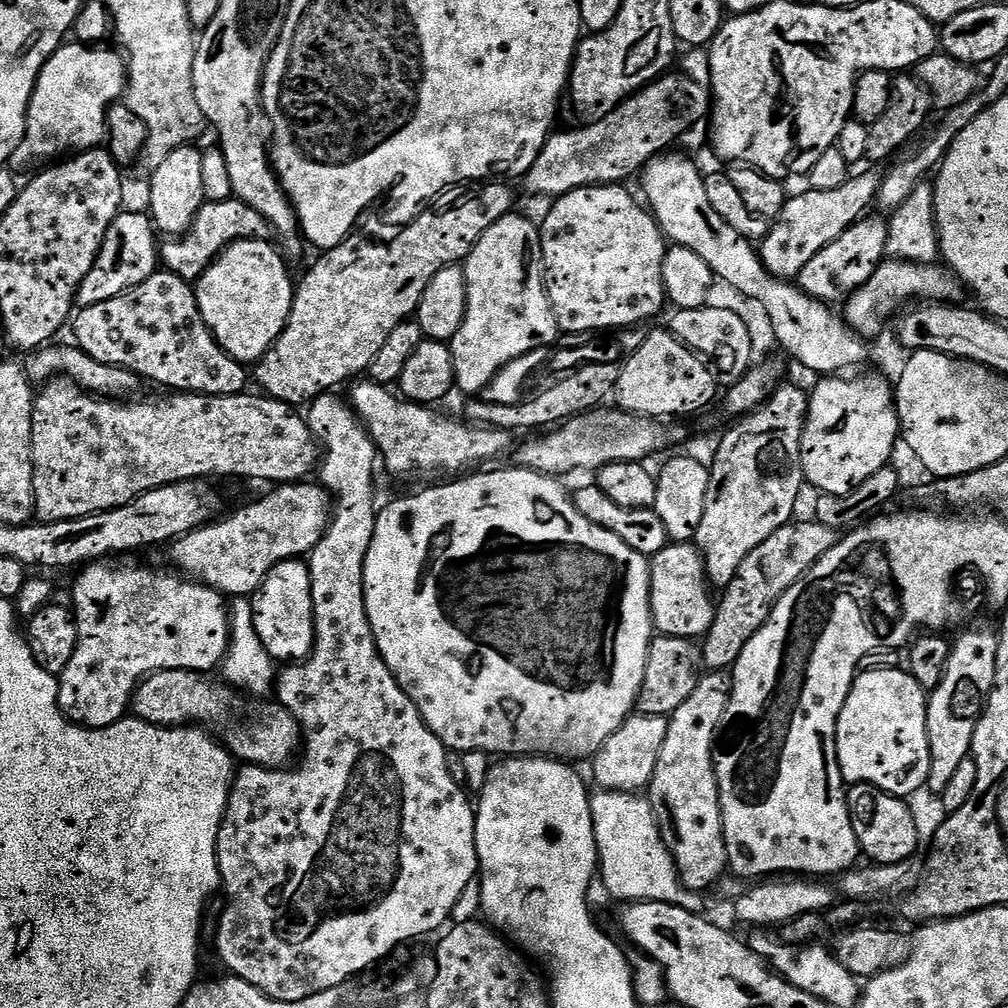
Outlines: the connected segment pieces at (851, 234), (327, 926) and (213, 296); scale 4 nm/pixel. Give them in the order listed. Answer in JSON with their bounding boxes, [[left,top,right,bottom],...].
[[798,215,888,302],[216,394,480,1002],[194,240,294,366]]

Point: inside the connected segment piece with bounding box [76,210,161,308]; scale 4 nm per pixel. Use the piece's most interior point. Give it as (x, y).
(130, 253)

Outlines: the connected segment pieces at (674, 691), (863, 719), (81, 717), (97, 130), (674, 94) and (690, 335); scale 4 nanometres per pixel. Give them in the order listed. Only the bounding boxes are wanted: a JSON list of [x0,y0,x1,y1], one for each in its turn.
[[635,635,704,716],[836,668,932,798],[59,562,230,728],[10,43,128,174],[523,74,710,198],[670,308,753,386]]

